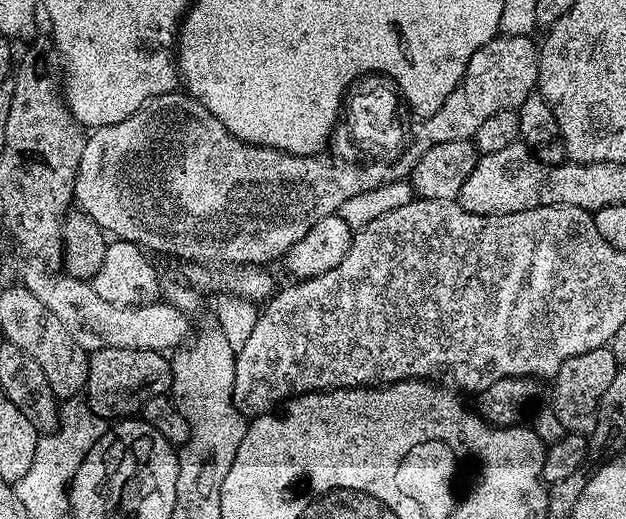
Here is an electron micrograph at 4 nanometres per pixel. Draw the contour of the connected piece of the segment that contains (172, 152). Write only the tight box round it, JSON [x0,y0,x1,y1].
[75,34,540,265]

